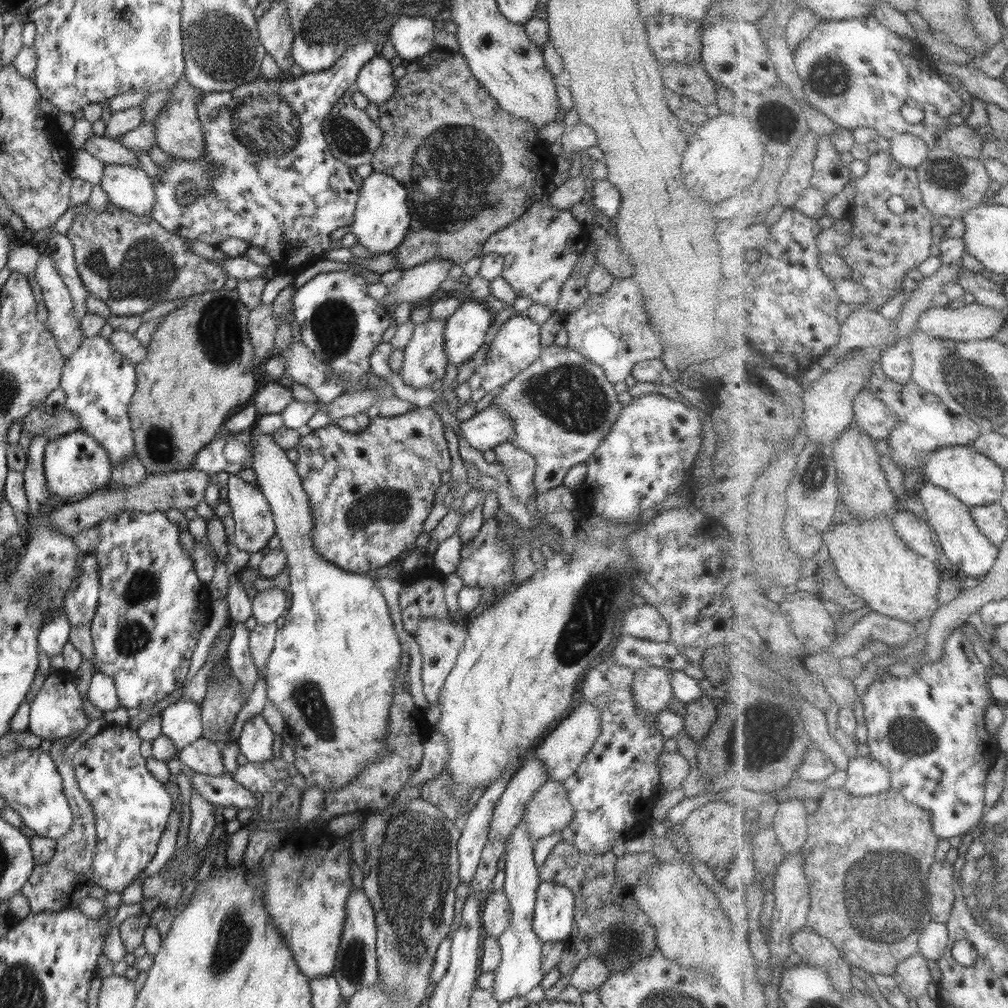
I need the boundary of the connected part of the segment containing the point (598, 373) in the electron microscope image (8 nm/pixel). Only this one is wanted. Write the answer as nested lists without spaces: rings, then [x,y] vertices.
[[[555,343],[542,347],[540,356],[504,384],[491,405],[504,409],[514,421],[515,433],[508,441],[534,456],[537,495],[563,486],[568,470],[593,456],[623,409],[600,366]]]

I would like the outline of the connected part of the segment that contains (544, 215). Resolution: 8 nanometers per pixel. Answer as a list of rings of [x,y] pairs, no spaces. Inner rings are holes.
[[[546,198],[535,202],[528,210],[488,237],[479,258],[498,254],[503,259],[501,277],[510,284],[517,296],[526,296],[534,304],[547,306],[557,312],[562,285],[574,272],[584,249],[592,242],[590,229],[581,223],[570,211],[552,208]]]

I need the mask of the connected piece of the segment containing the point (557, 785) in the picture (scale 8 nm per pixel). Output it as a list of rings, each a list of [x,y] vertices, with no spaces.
[[[549,780],[543,784],[527,802],[523,818],[531,839],[561,832],[572,822],[575,812],[561,782]]]

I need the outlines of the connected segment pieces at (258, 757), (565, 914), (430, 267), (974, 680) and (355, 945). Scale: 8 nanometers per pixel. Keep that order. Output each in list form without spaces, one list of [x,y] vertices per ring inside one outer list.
[[[261,714],[253,716],[245,722],[240,736],[237,738],[239,752],[247,757],[248,762],[272,760],[274,749],[274,732]]]
[[[541,881],[536,891],[532,930],[544,944],[565,942],[571,934],[575,894],[554,882]]]
[[[436,259],[406,269],[400,280],[389,287],[389,294],[393,296],[391,304],[412,302],[418,305],[423,300],[427,301],[440,284],[450,277],[448,271],[453,264],[448,259]]]
[[[957,628],[946,643],[941,661],[922,664],[921,671],[909,678],[892,675],[877,678],[862,696],[871,756],[892,771],[894,789],[931,813],[936,834],[943,839],[967,835],[985,817],[990,770],[1002,752],[997,736],[987,729],[987,710],[997,703],[990,688],[990,675],[990,666],[974,652],[972,639]]]
[[[354,886],[347,898],[347,915],[332,975],[338,981],[344,1000],[349,1000],[354,993],[364,989],[364,986],[372,986],[378,982],[376,942],[375,910],[364,891]]]

